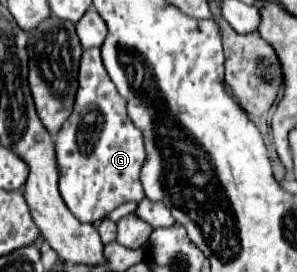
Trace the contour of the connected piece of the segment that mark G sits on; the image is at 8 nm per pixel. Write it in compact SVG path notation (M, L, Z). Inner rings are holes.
M99 48L83 50L79 64L79 88L71 116L63 122L55 138L59 192L81 222L103 220L123 202L143 200L139 182L141 166L147 158L143 132L127 114L127 100L117 92L105 72Z

